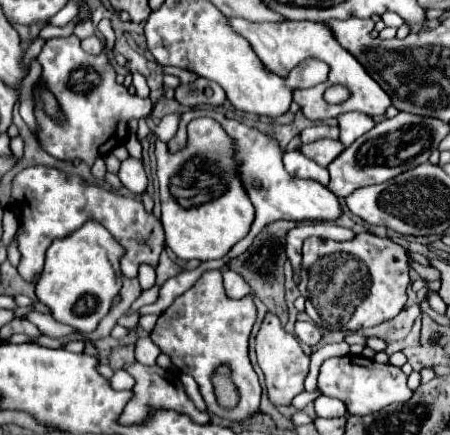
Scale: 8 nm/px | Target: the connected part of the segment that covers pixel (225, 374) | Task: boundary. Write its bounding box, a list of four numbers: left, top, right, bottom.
[213,366,237,408]

